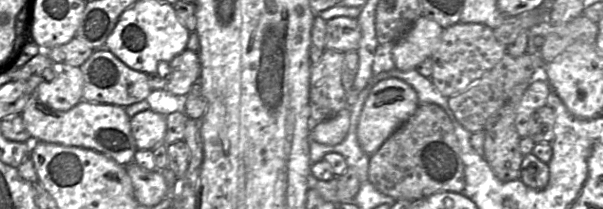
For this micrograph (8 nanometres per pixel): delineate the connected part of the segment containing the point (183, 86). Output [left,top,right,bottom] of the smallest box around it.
[165,50,200,98]

